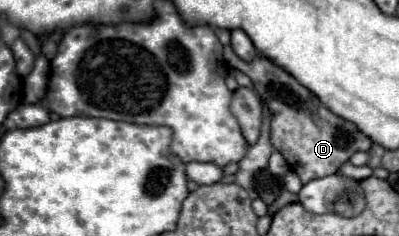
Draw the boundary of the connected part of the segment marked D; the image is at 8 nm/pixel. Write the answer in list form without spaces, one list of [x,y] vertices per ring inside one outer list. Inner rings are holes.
[[[230,45],[224,47],[224,59],[228,65],[246,73],[252,79],[258,97],[266,103],[268,111],[272,113],[270,143],[276,151],[284,155],[286,163],[300,177],[302,183],[334,175],[338,167],[352,157],[352,153],[368,151],[372,147],[372,139],[368,135],[360,133],[354,123],[332,113],[326,105],[320,103],[318,97],[314,97],[310,89],[300,85],[290,73],[274,65],[270,59],[256,57],[252,61],[242,61],[238,59],[238,55],[234,55]],[[310,99],[312,99],[312,111],[310,111]]]

